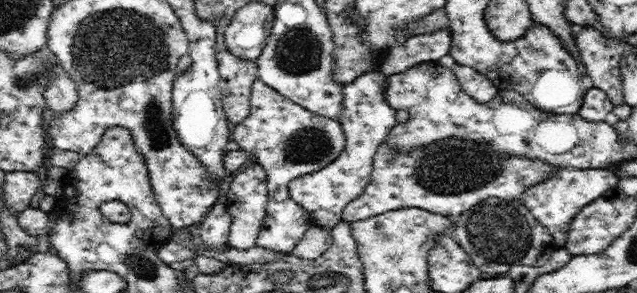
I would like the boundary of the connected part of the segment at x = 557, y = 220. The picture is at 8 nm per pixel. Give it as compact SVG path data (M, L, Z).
M569 167L555 168L555 172L533 186L525 189L518 199L531 211L533 217L549 230L554 241L563 247L567 242L567 234L575 216L583 206L591 204L595 198L603 193L610 192L617 188L619 177L613 171L607 169L573 169Z

